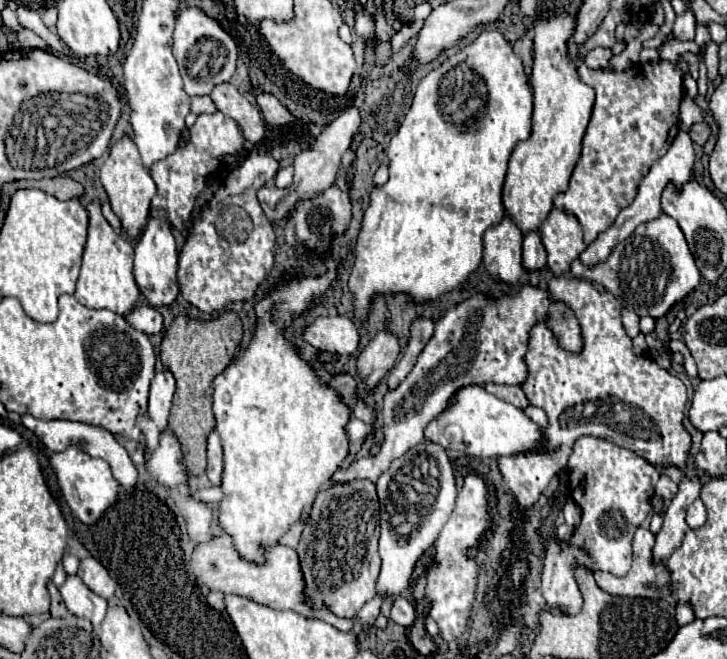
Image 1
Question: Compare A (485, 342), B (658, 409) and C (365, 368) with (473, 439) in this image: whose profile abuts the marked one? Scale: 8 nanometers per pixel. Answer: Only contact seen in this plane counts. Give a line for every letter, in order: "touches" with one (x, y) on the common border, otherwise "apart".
A: touches (448, 403)
B: touches (517, 452)
C: apart

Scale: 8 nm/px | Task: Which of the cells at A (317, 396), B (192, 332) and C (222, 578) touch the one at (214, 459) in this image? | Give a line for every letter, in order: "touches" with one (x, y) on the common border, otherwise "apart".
A: touches (222, 455)
B: touches (206, 451)
C: apart

